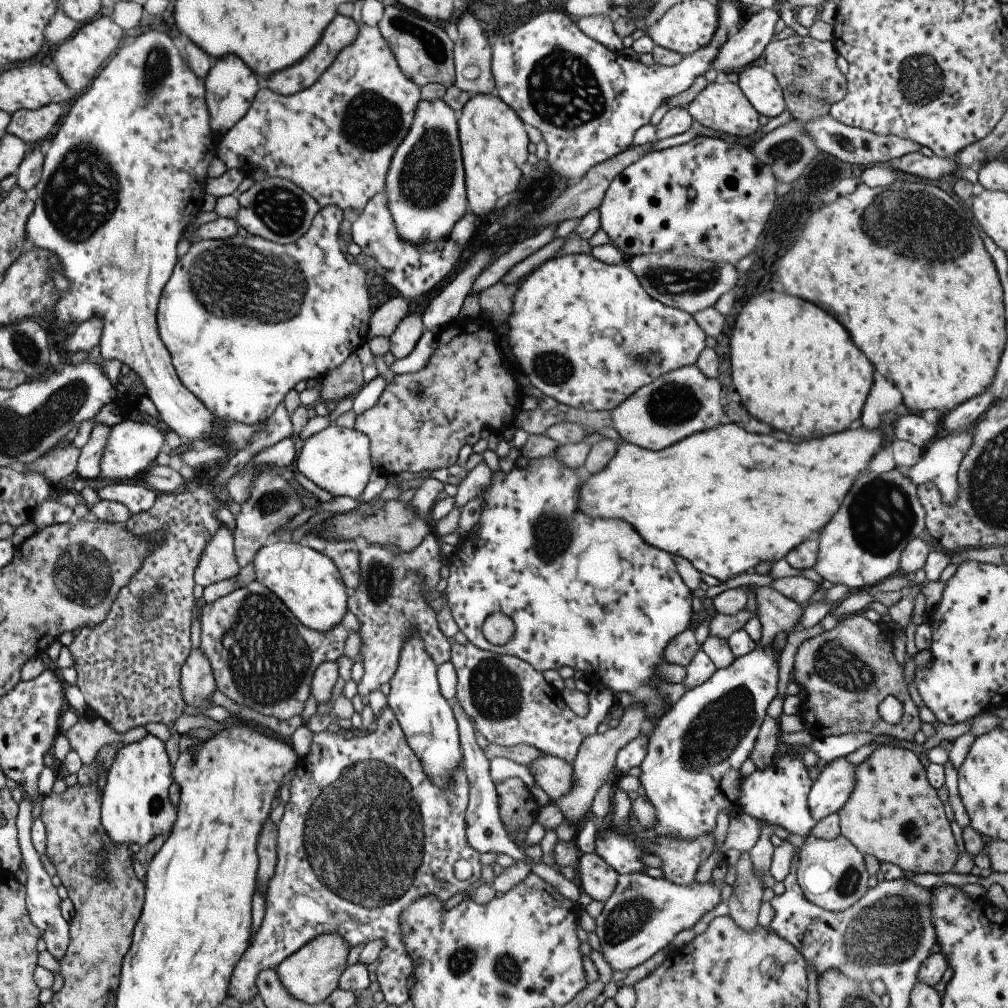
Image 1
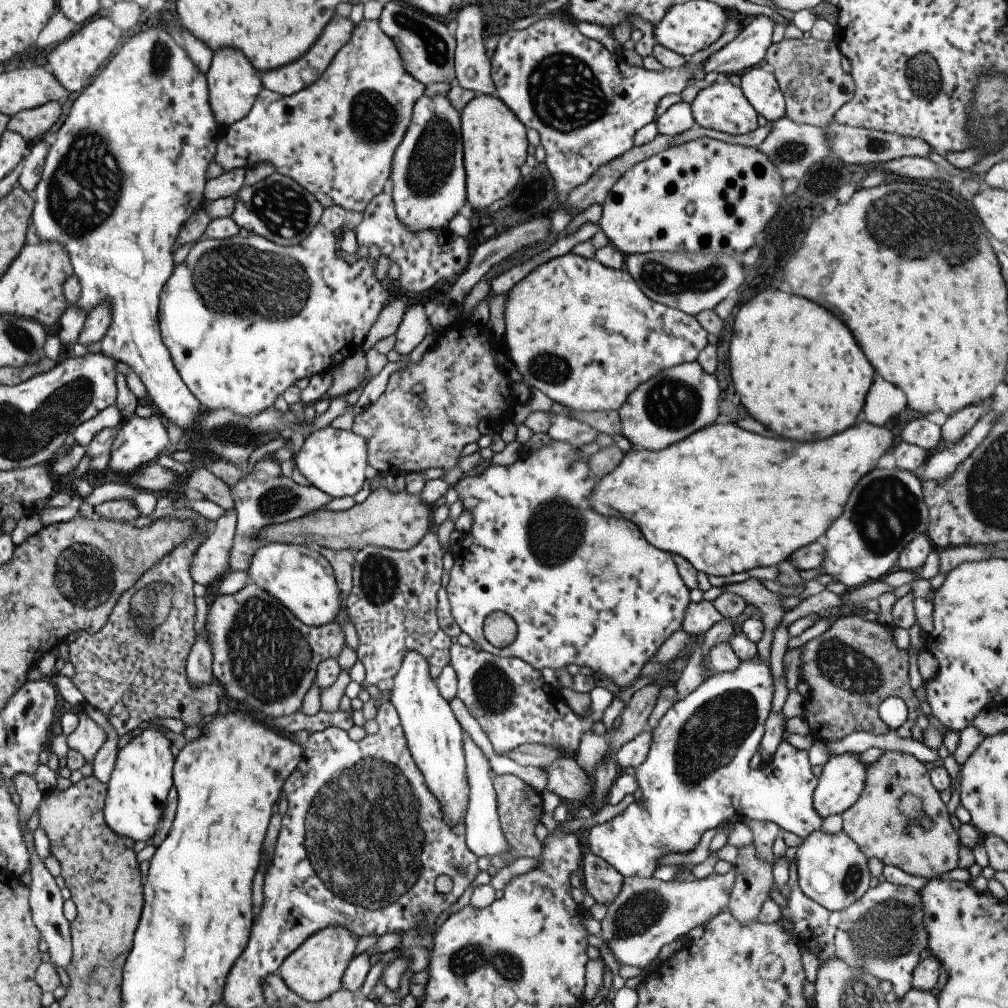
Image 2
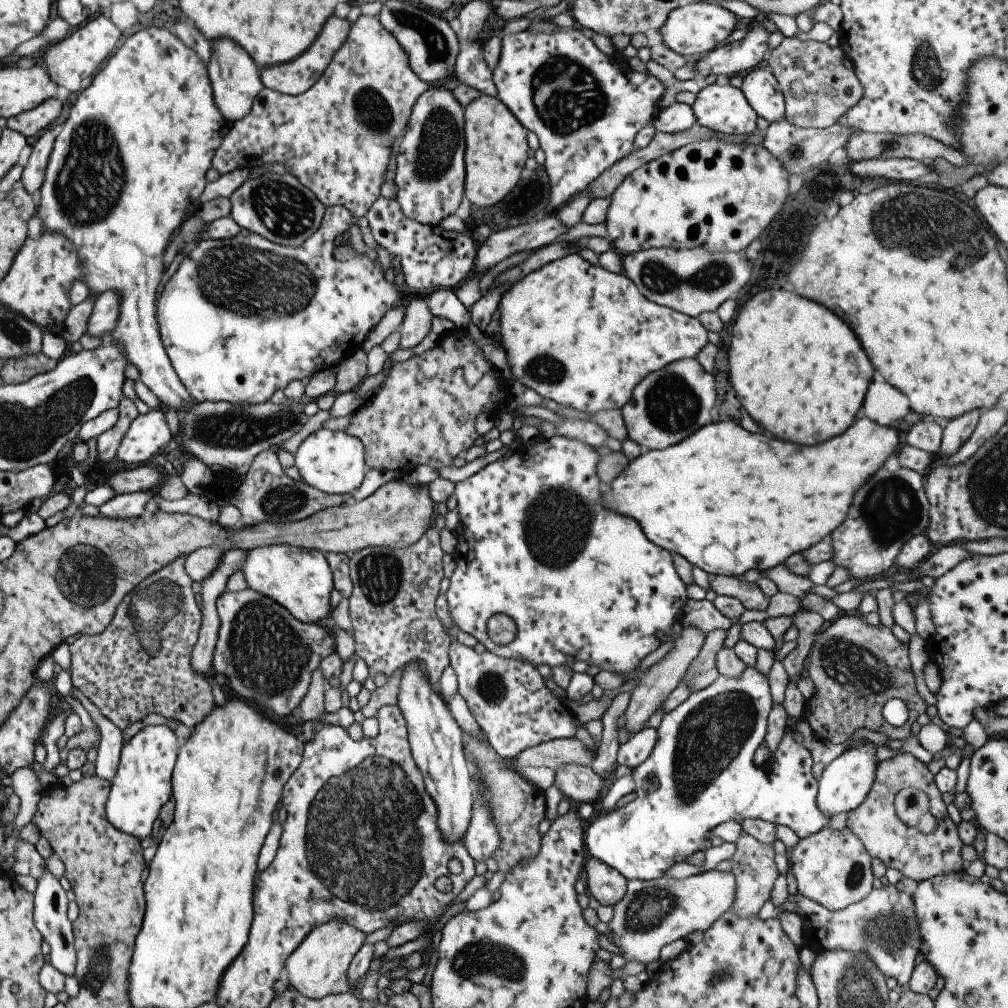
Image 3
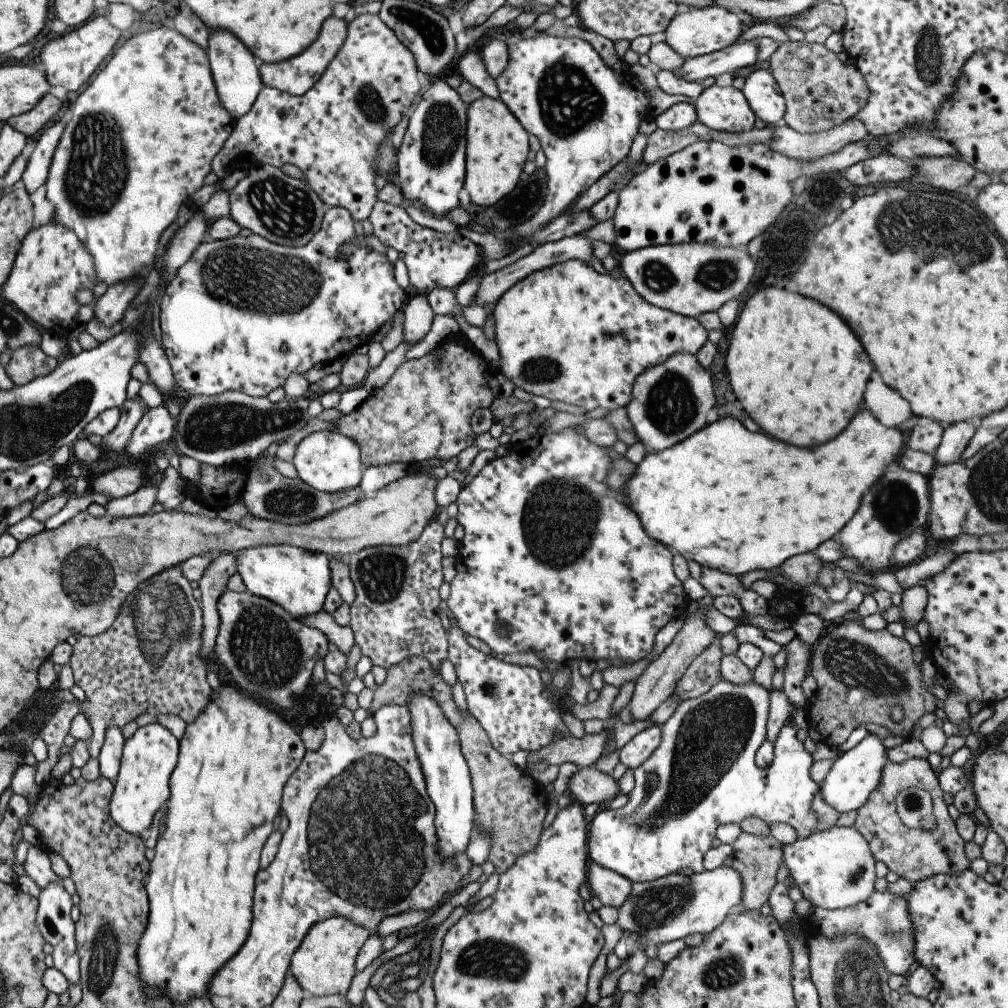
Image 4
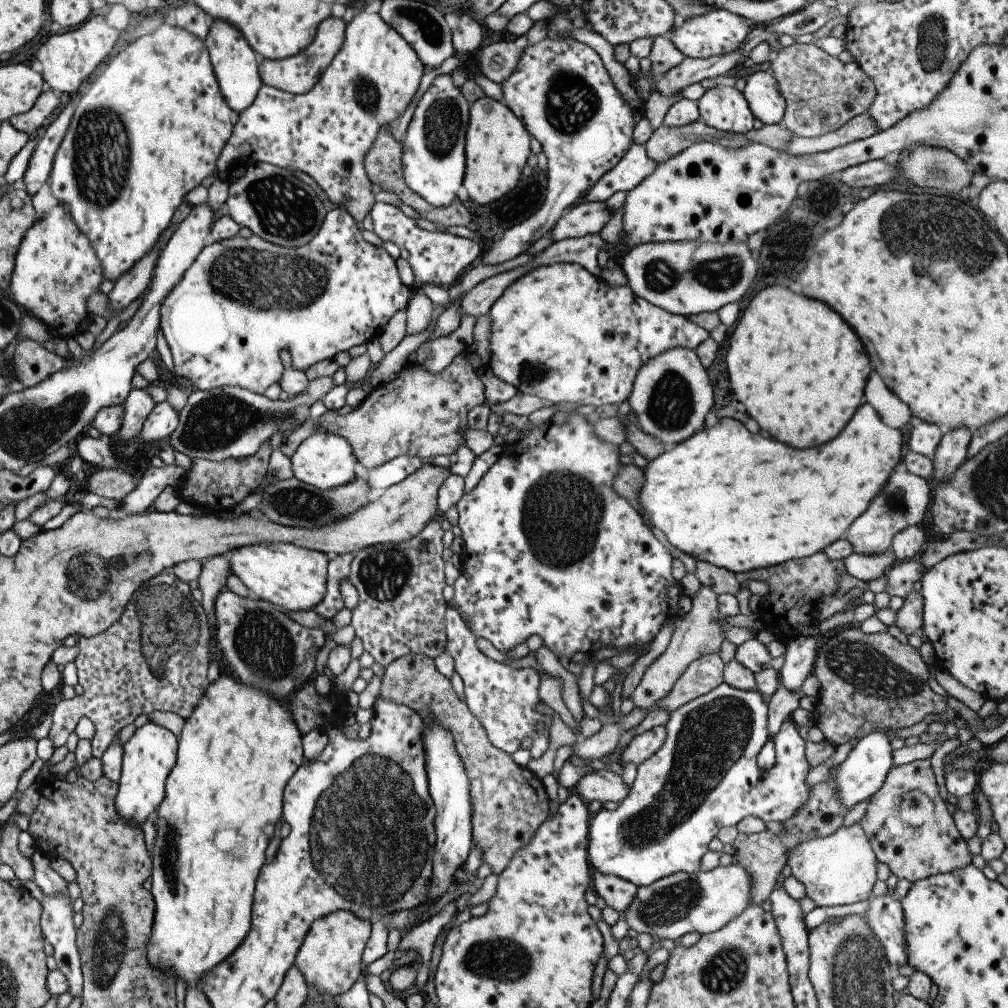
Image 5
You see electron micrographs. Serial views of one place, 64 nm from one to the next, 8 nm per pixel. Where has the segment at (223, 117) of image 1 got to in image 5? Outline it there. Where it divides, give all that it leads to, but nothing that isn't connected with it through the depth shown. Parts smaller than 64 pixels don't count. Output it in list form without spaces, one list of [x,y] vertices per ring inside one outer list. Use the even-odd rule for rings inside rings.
[[[213,20],[211,22],[209,34],[205,36],[205,50],[209,54],[209,62],[211,62],[221,98],[225,100],[225,104],[235,114],[245,112],[245,108],[249,104],[253,104],[259,88],[263,86],[261,78],[259,78],[259,58],[257,58],[257,54],[249,48],[249,44],[241,36],[241,32],[237,32],[237,28],[233,28],[225,20]]]

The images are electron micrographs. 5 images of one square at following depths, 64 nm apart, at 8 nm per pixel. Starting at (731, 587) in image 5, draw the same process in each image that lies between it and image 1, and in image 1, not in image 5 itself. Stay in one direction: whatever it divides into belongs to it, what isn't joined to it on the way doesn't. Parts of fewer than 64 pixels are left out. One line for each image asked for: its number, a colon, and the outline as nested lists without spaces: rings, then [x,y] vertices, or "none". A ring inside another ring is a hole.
1: [[[753,586],[753,592],[757,602],[757,618],[763,628],[761,640],[757,644],[761,648],[769,648],[777,632],[791,632],[791,628],[801,618],[803,610],[797,602],[785,598],[769,586]]]
2: [[[749,578],[741,584],[727,584],[727,586],[723,586],[723,592],[739,596],[745,604],[755,606],[763,614],[761,622],[765,626],[765,632],[763,632],[763,638],[757,644],[757,658],[761,662],[769,664],[769,650],[771,650],[771,638],[773,638],[771,632],[779,624],[781,616],[785,614],[783,608],[779,606],[777,594],[769,592],[759,580],[753,580],[753,578]]]
3: [[[709,576],[707,578],[707,590],[715,592],[717,596],[729,596],[741,602],[743,610],[765,610],[769,598],[759,590],[757,582],[745,582],[737,578],[727,576]]]
4: [[[701,566],[699,584],[713,598],[717,598],[717,596],[733,596],[735,600],[739,600],[739,604],[741,604],[741,608],[743,608],[743,612],[747,616],[767,614],[767,602],[757,592],[753,592],[751,588],[745,590],[737,576],[729,576],[729,574],[723,574],[719,570],[711,570],[711,568]]]

